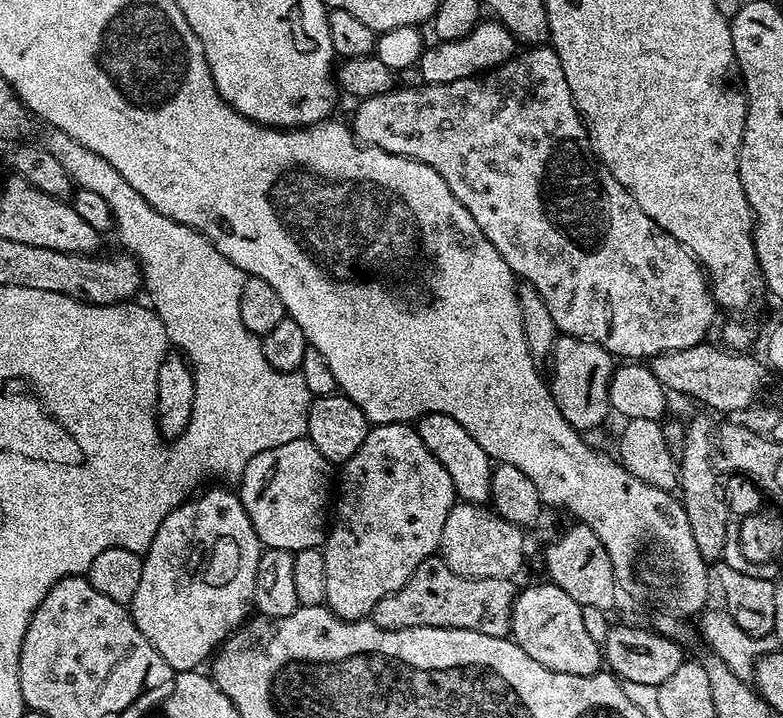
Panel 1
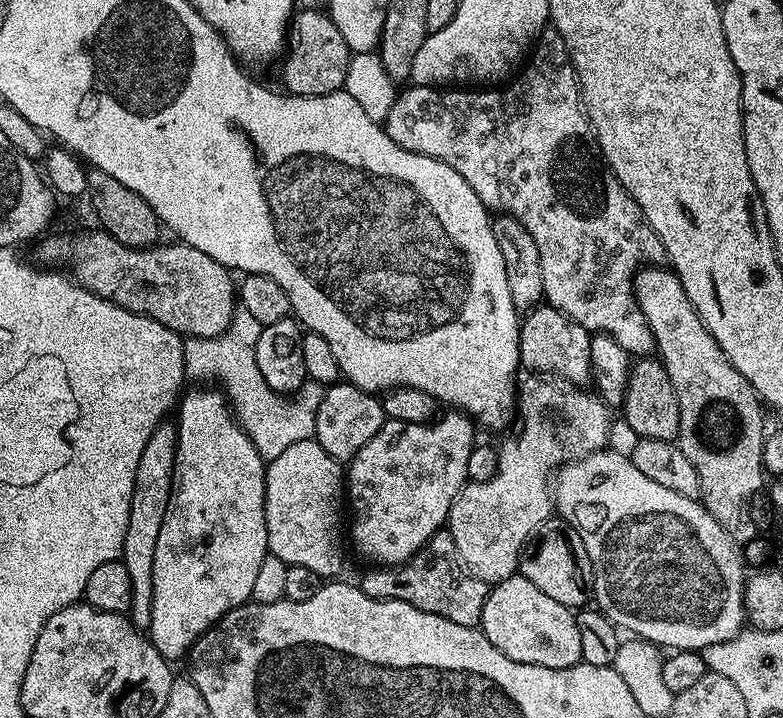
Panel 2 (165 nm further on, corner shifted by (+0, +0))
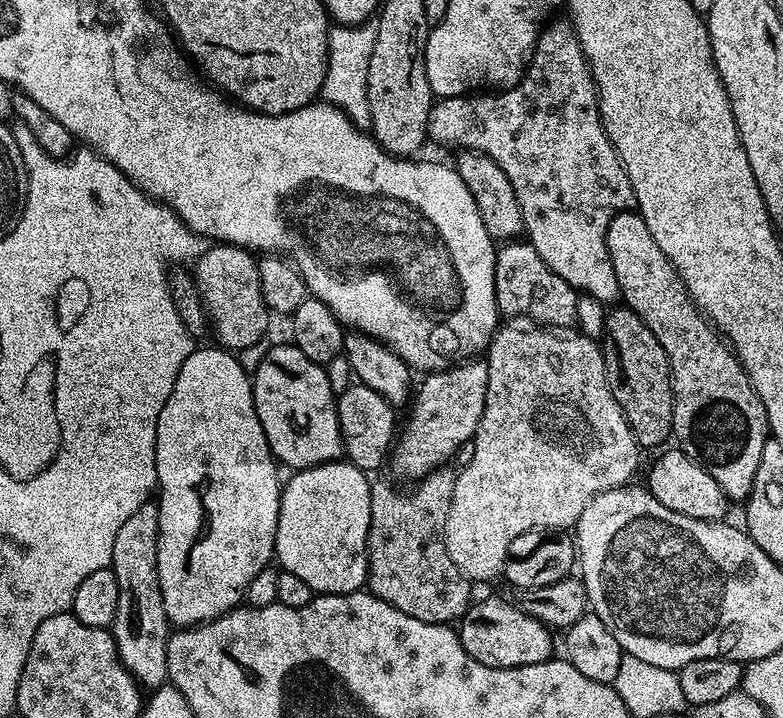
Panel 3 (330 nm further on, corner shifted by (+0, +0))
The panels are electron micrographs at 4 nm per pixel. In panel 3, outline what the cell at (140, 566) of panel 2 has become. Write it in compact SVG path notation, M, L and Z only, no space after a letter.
M149 502L138 506L138 510L126 518L126 523L118 526L111 566L114 578L118 578L118 610L114 610L114 622L110 629L118 658L136 683L148 690L155 690L168 680L166 646L170 625L158 582L159 533L159 503Z

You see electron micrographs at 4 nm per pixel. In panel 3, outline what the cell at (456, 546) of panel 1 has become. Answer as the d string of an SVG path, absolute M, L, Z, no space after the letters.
M518 316L509 319L507 322L501 323L496 329L496 333L492 335L492 340L488 343L486 349L486 363L488 366L488 385L486 386L486 402L484 403L484 409L482 410L482 418L478 422L478 430L476 435L472 437L474 444L474 458L471 459L470 464L465 468L459 469L456 472L456 481L454 482L454 494L450 498L450 518L446 518L446 526L444 527L444 541L446 542L446 550L450 554L450 558L454 562L454 566L458 566L458 570L462 575L468 577L473 582L479 582L479 580L492 580L495 576L499 577L503 573L504 565L508 563L510 559L510 553L513 551L512 543L515 540L523 538L527 532L536 532L539 528L552 528L548 530L568 530L571 529L577 522L578 518L582 514L582 510L586 510L586 506L592 501L595 496L602 494L606 490L611 488L623 488L629 483L628 480L636 472L636 467L640 464L640 455L642 455L642 449L639 444L636 443L634 434L630 430L630 426L626 422L626 414L622 414L622 406L618 406L618 402L614 398L614 394L610 390L608 385L608 375L606 374L606 366L604 365L604 353L601 345L584 336L578 330L557 330L547 327L543 324L538 324L534 320L529 320L527 316Z

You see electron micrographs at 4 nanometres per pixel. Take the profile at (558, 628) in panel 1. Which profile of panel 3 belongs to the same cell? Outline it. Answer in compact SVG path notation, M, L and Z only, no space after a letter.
M492 596L489 600L477 599L458 621L460 645L482 666L495 668L517 668L541 664L553 659L552 636L548 625L538 618L526 614L519 603L507 604L504 600Z

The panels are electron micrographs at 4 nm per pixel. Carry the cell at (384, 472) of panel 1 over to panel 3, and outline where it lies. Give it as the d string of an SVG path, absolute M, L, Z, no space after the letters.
M473 358L454 365L453 368L443 368L440 372L430 372L423 377L424 380L414 392L411 401L412 417L408 425L399 429L394 440L394 447L390 452L390 468L400 476L405 476L408 482L415 482L433 468L447 465L453 459L458 446L462 442L471 440L478 430L478 422L482 418L482 410L486 402L486 386L488 385L488 366L483 359Z

